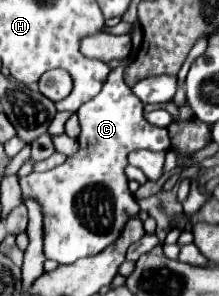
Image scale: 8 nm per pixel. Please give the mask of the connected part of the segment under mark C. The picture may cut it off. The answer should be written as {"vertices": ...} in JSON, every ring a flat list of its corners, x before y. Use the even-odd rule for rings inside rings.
{"vertices":[[116,67,102,91,78,109,80,135,78,151,72,161,44,171,20,177,22,201,34,199,42,209,44,229,44,255,58,263,74,263,82,257,96,255,112,245,124,223,138,215,140,207,130,197,128,177,124,173,128,165,128,153,138,149,168,151,170,137,166,129,154,127,144,119,144,105,138,97,132,97,130,87,122,79,124,67]]}

